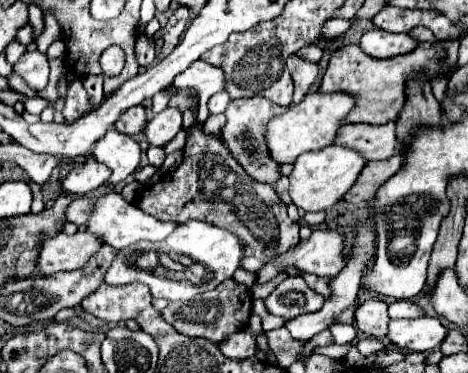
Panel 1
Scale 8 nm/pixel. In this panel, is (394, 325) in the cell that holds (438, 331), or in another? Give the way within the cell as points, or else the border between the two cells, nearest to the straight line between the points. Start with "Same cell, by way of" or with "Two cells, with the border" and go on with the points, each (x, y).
Same cell, by way of (416, 330)

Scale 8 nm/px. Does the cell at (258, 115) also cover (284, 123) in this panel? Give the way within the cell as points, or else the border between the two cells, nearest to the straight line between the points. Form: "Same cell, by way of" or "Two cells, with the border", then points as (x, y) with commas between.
Two cells, with the border (280, 165), (274, 163), (267, 154), (266, 147), (263, 146), (263, 134), (266, 130), (266, 123), (269, 123), (271, 118), (285, 112), (286, 107)

